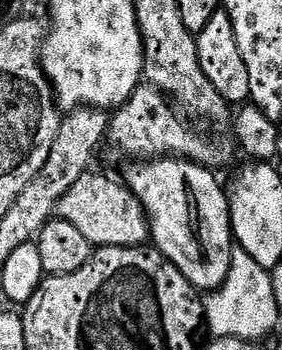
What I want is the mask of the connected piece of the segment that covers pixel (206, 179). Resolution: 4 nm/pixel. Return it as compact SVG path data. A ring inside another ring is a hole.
M184 158L137 160L132 165L123 175L123 181L143 204L145 214L149 217L152 245L175 263L194 290L212 292L220 288L231 272L235 241L225 186L221 182L217 183L217 178L213 175L216 173L210 167L201 166L197 162L186 162Z

